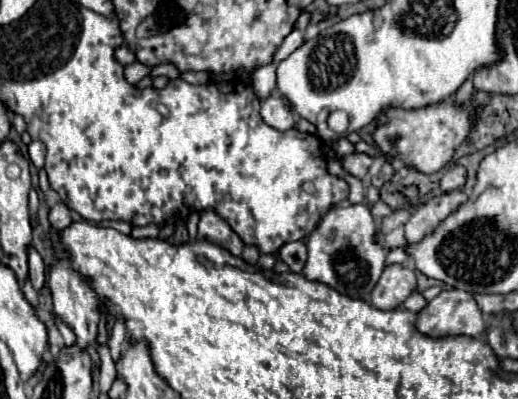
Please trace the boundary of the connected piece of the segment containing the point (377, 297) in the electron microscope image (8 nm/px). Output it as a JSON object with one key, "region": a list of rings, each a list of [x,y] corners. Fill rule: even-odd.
{"region":[[[391,264],[383,270],[377,286],[371,290],[371,304],[381,310],[399,308],[415,288],[415,272],[401,264]]]}

